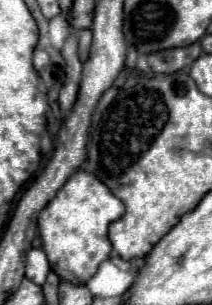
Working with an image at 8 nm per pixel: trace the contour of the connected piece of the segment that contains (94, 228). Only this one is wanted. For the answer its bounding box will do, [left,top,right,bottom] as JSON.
[38,170,122,284]

